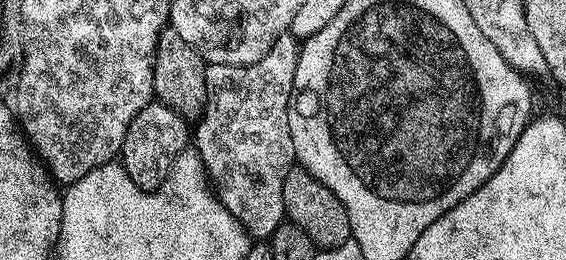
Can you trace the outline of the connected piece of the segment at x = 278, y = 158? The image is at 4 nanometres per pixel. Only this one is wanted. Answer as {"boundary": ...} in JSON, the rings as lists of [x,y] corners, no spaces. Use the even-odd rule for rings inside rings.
{"boundary":[[[287,32],[283,33],[282,36],[276,40],[274,47],[270,47],[270,51],[266,51],[266,55],[262,55],[262,59],[258,59],[258,63],[254,63],[253,65],[205,64],[204,66],[204,74],[206,75],[206,99],[204,103],[204,110],[200,112],[199,118],[194,125],[194,148],[196,154],[200,156],[200,159],[204,164],[204,171],[207,180],[210,182],[211,188],[214,190],[219,204],[223,205],[225,211],[227,211],[229,215],[236,220],[237,225],[239,225],[244,233],[252,239],[271,238],[272,232],[274,232],[275,229],[282,224],[286,217],[284,204],[282,203],[282,183],[286,183],[286,175],[297,164],[296,152],[294,151],[294,139],[290,139],[288,104],[292,102],[294,71],[298,67],[300,46],[301,42],[297,40],[291,32]]]}

